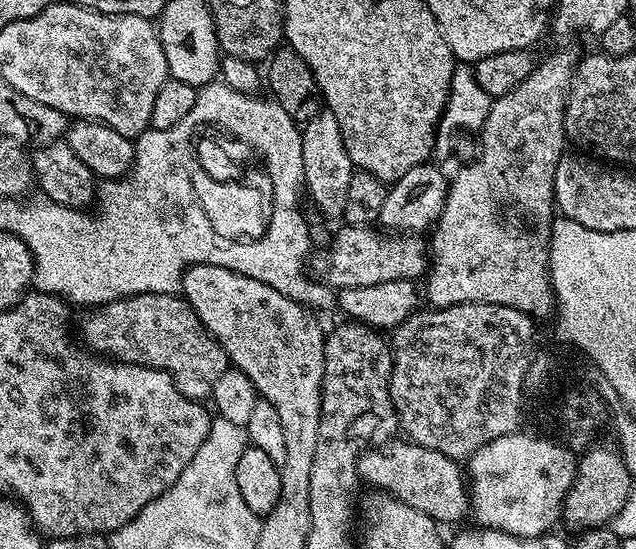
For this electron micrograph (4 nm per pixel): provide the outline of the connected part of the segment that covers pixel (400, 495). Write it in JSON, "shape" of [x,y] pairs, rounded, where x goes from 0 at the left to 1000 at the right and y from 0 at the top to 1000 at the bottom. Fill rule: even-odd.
{"shape":[[[621,800],[607,809],[583,814],[563,832],[563,867],[590,893],[610,898],[629,916],[642,916],[642,923],[654,923],[654,931],[667,931],[681,949],[720,949],[739,931],[739,894],[736,869],[715,834],[698,829],[692,821],[679,821],[679,814],[657,811],[643,800]]]}

